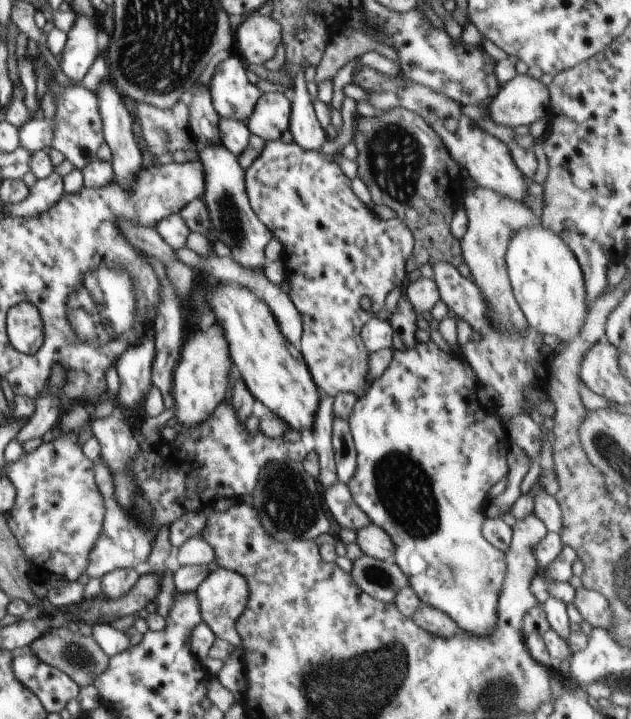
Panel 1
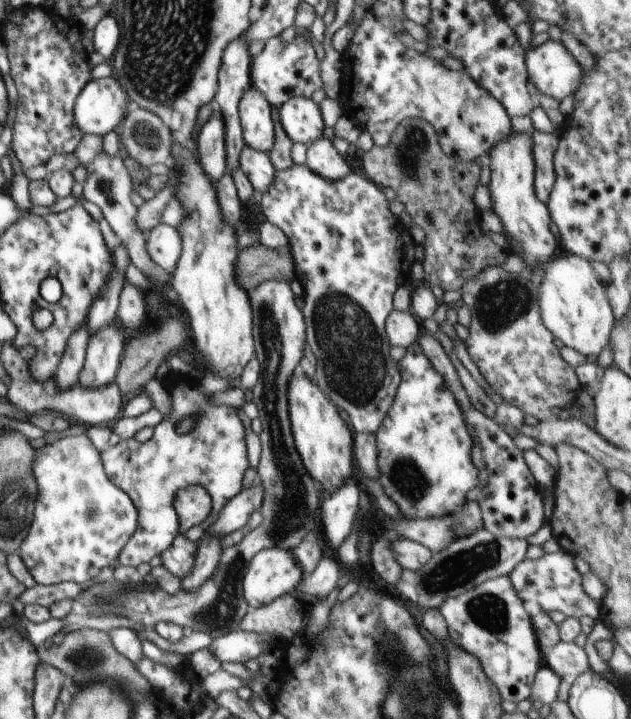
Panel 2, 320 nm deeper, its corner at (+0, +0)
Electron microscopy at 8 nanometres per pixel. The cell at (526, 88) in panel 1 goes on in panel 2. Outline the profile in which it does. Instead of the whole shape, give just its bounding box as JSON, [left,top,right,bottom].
[525,39,582,105]

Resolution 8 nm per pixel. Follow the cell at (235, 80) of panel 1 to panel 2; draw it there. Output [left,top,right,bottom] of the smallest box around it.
[238,85,276,152]

